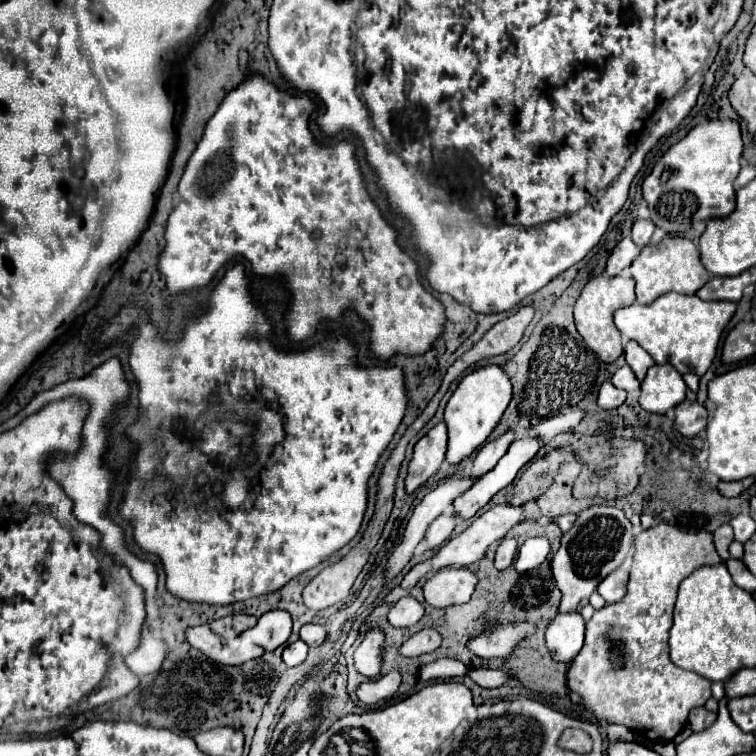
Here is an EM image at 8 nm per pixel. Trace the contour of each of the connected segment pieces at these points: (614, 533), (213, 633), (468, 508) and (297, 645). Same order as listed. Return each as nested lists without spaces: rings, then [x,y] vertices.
[[[590,505],[582,509],[576,517],[574,527],[562,535],[562,545],[552,557],[550,565],[554,581],[562,591],[560,613],[576,611],[580,601],[584,597],[590,597],[590,593],[596,591],[598,583],[624,563],[632,543],[632,523],[626,519],[624,511],[610,505]]]
[[[228,615],[206,625],[198,625],[186,631],[188,643],[202,651],[206,657],[220,661],[224,665],[240,665],[248,659],[260,657],[262,647],[252,649],[252,645],[240,645],[240,635],[256,625],[252,615]]]
[[[526,437],[526,439],[516,439],[504,457],[498,461],[498,465],[488,471],[480,481],[476,481],[466,493],[454,499],[454,515],[460,519],[470,519],[474,517],[500,489],[510,485],[516,477],[516,473],[538,453],[538,449],[544,445],[542,439],[538,437]]]
[[[298,639],[298,641],[294,641],[294,643],[290,643],[286,649],[284,649],[284,663],[288,665],[288,667],[296,667],[296,665],[300,665],[304,659],[306,659],[306,653],[308,653],[308,645],[302,641],[302,639]]]

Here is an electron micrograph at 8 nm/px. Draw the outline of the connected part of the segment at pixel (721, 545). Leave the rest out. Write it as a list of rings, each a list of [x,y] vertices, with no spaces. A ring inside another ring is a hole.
[[[726,523],[726,525],[722,525],[722,527],[718,527],[718,529],[714,531],[714,543],[716,543],[716,551],[718,551],[718,555],[722,557],[722,561],[730,559],[728,545],[732,543],[732,539],[734,539],[734,535],[732,535],[732,527],[730,527],[728,523]]]

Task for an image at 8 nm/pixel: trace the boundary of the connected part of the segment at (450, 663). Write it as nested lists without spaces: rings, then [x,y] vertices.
[[[442,658],[434,663],[428,663],[420,669],[420,679],[422,681],[432,681],[432,679],[451,679],[454,676],[467,674],[467,667],[460,661],[452,658]]]

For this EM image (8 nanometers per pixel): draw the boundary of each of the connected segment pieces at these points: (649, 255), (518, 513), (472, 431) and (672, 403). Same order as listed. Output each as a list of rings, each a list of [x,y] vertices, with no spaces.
[[[666,237],[658,245],[646,245],[636,257],[636,261],[632,261],[630,273],[635,281],[636,301],[640,305],[648,305],[670,291],[694,295],[710,279],[710,273],[700,263],[698,247],[684,237]]]
[[[494,505],[494,507],[490,507],[490,509],[488,509],[486,513],[482,513],[468,529],[464,529],[460,535],[448,539],[448,541],[438,549],[438,553],[436,553],[432,559],[424,561],[424,563],[420,563],[420,565],[416,565],[416,567],[412,567],[412,569],[408,571],[408,575],[402,579],[400,587],[406,589],[406,591],[410,591],[410,589],[420,581],[420,577],[424,577],[424,575],[430,573],[430,571],[438,571],[438,569],[448,567],[448,565],[452,565],[452,567],[468,567],[468,565],[472,565],[472,563],[476,563],[478,559],[484,557],[486,549],[488,549],[494,541],[502,539],[502,537],[514,527],[514,524],[522,521],[522,519],[522,507],[514,507],[511,505]]]
[[[498,365],[476,369],[458,383],[444,411],[446,427],[448,427],[448,451],[446,451],[448,465],[458,465],[490,437],[490,433],[494,431],[494,427],[498,425],[498,421],[502,419],[508,407],[510,397],[512,397],[512,385],[506,373]]]
[[[652,365],[642,381],[640,407],[648,413],[664,415],[684,401],[686,383],[672,365]]]

